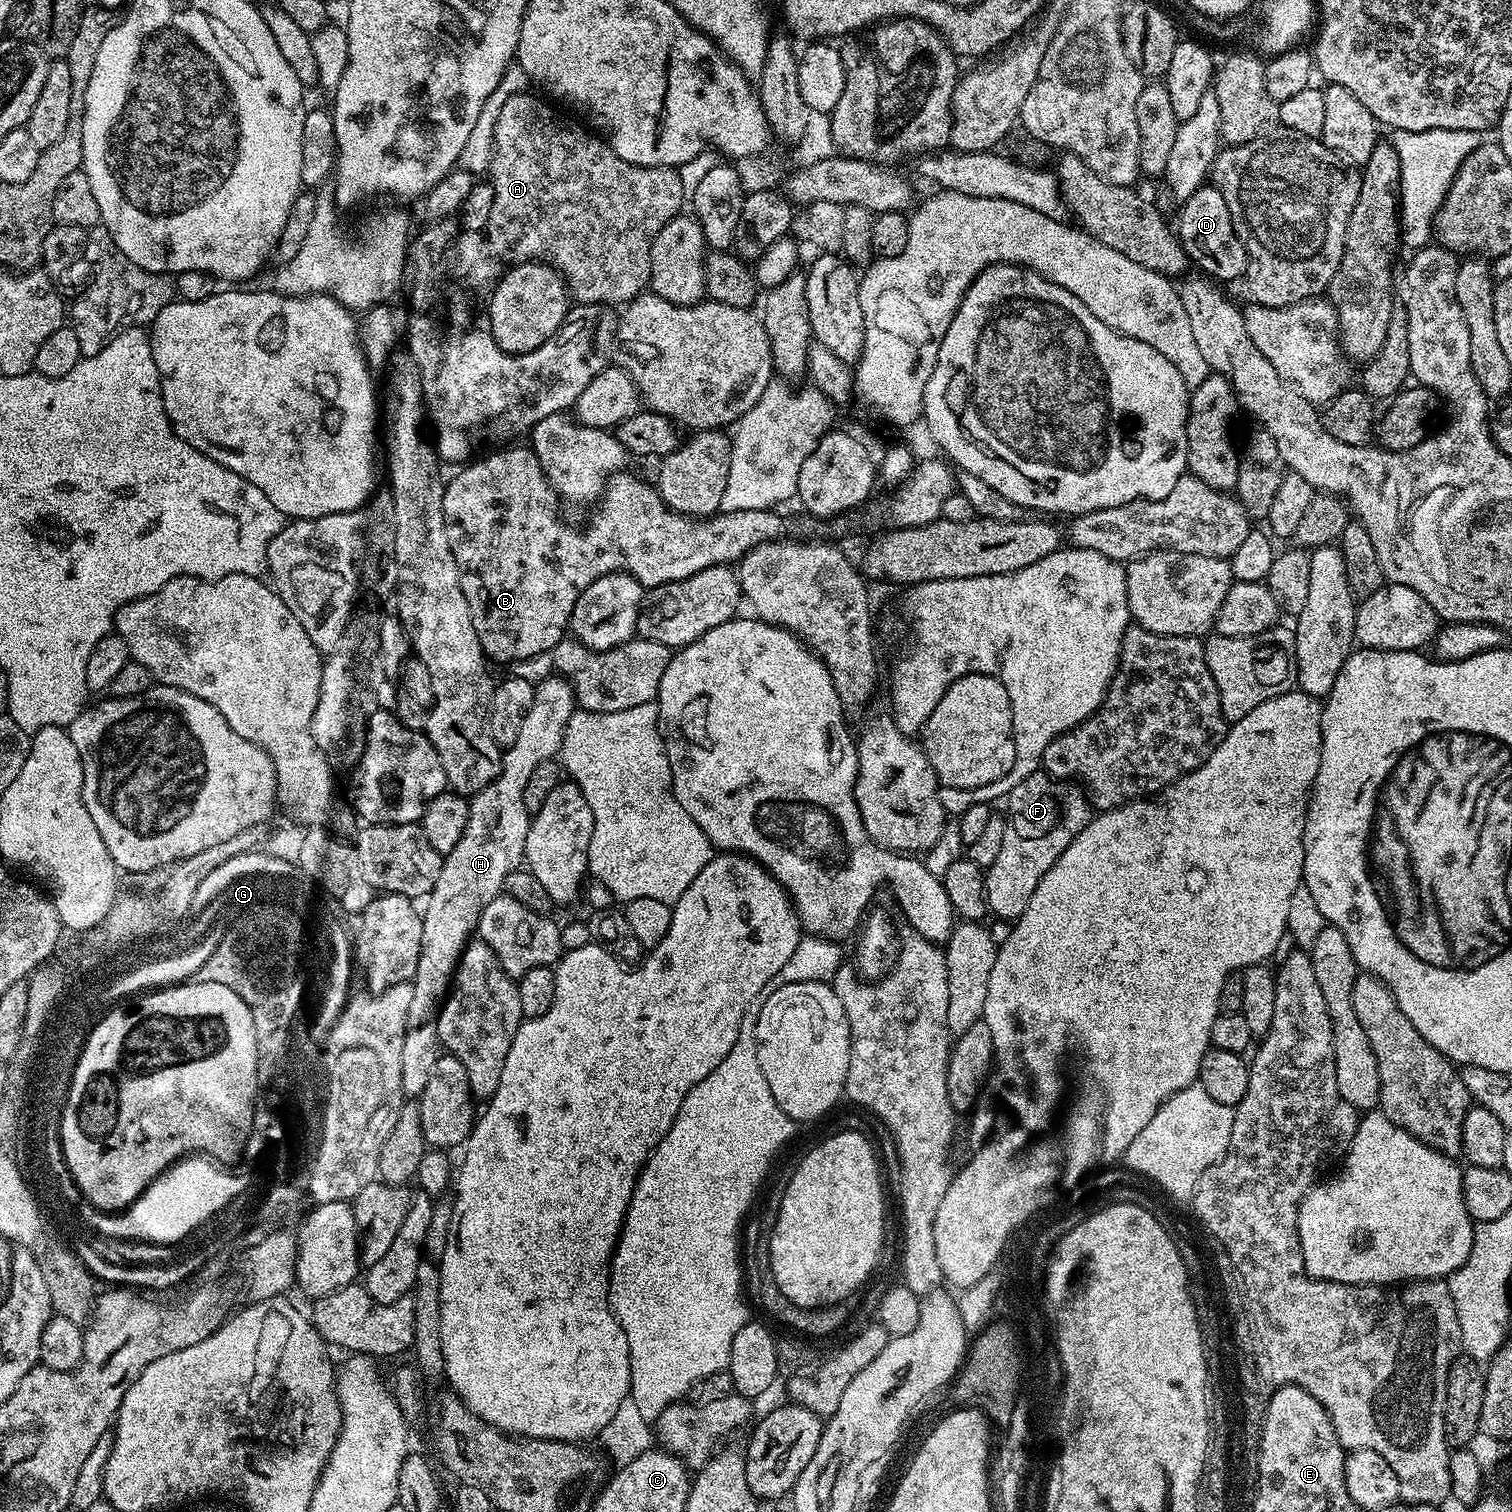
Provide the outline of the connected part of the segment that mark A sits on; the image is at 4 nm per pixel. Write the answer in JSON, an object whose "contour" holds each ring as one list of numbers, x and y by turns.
{"contour":[[522,91,516,95,511,95,509,101,502,106,502,110,499,111,497,125,494,127,493,136,493,160,490,169,490,183,494,190,494,206,490,206,490,218,488,219,488,227,486,229,486,235,491,251,496,252,500,256,505,256,508,262,539,262,541,264,551,264,557,272,564,278,564,283,570,293,571,299,581,300,584,306,596,306,592,304,617,304,617,306,623,306,628,303,629,300,635,300,637,296,641,295,649,287,648,279,650,278,650,250,654,246,654,238,662,230,662,226,666,226,666,222,670,222,675,216,681,215,683,206,686,204,686,192,684,196,684,180,679,176,679,171,676,168,667,168,666,166,642,166,641,164,631,164,626,162,622,158,618,158,618,154,612,148,611,143,607,139,599,140,592,132,587,132,580,124,575,124,572,120,567,120,560,112,555,112,550,105,544,100,539,100,536,96,531,96,531,91]]}

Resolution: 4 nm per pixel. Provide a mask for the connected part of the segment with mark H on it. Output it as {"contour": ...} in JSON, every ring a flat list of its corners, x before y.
{"contour":[[553,674,535,685,534,702,522,722,522,730,518,730,518,738,508,748,503,749,498,778,490,786,471,797,468,806,468,821,462,838,454,846,452,852,444,856,444,865,438,874,438,882,434,882,431,892,426,897,428,905,422,908,424,929,422,930,422,946,418,958,416,977,410,982,414,986,414,1002,410,1002,406,1038,402,1042,402,1086,408,1098,419,1098,426,1090,426,1082,430,1082,430,1070,434,1070,434,1062,442,1055,442,1045,436,1033,436,1017,440,1015,440,1006,456,972,456,964,464,953,464,946,473,939,477,931,482,910,490,906,494,897,504,892,506,874,521,867,526,846,526,834,530,823,530,813,524,801,526,781,538,766,538,762,556,760,560,755,562,738,566,734,566,726,573,712,577,711,576,691,571,683,559,674]]}

